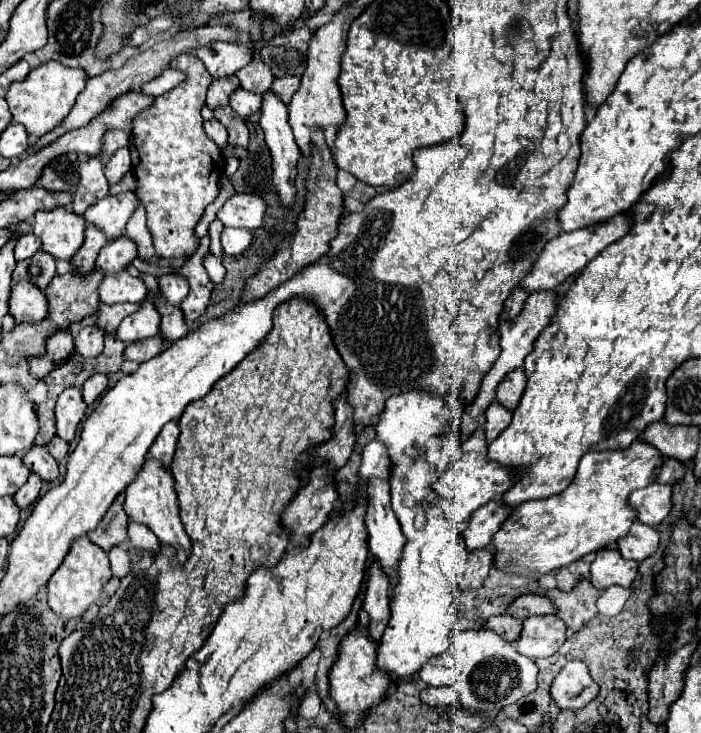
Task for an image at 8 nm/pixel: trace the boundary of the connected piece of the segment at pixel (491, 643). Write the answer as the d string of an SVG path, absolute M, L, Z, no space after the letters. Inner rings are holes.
M490 629L458 631L452 635L444 653L430 657L420 669L420 679L432 687L420 691L422 703L429 707L464 707L470 711L498 713L502 707L516 703L520 697L536 691L538 667L532 659L520 655L514 643L506 643ZM448 685L448 687L442 687Z

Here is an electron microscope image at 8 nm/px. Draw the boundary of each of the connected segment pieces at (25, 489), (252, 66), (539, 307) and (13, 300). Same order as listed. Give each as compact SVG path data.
M32 473L32 475L28 477L28 481L26 481L26 483L18 489L18 493L14 495L14 501L18 503L20 509L24 509L24 507L32 505L32 503L38 499L40 489L42 489L42 479L40 479L36 473Z
M252 59L246 67L238 69L236 77L238 77L242 89L248 89L248 91L254 91L254 93L260 93L260 95L266 93L272 87L272 81L274 81L270 67L266 67L260 59Z
M538 291L538 293L530 293L528 299L524 301L524 309L520 311L520 315L516 319L510 319L510 321L502 321L498 325L498 333L500 333L500 357L494 361L494 365L490 367L490 371L486 373L486 377L482 379L480 383L480 391L474 399L472 405L466 407L466 411L462 413L462 419L458 423L458 431L462 435L472 435L480 425L484 425L484 411L486 407L494 401L496 397L496 387L498 383L504 379L504 375L508 371L514 371L516 367L520 367L526 359L526 355L532 351L534 347L534 339L540 335L540 331L546 327L546 323L552 319L556 311L556 293L554 291Z
M24 279L12 287L8 307L16 321L36 323L46 317L46 295L34 287L34 283Z

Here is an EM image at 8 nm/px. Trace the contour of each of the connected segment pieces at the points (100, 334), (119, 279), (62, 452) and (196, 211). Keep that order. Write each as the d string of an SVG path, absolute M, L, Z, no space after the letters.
M96 325L84 327L78 333L74 345L76 345L76 353L78 355L82 355L84 359L94 359L94 357L98 357L102 353L102 347L104 347L104 331L98 329Z
M120 271L116 275L104 275L98 295L102 303L142 303L148 295L148 287L142 279L132 277L128 271Z
M58 435L48 443L48 449L50 449L50 455L56 459L56 461L62 461L68 453L68 443L64 439L60 439Z
M190 53L178 55L170 67L186 73L186 79L172 91L158 95L146 111L134 117L130 155L136 177L134 193L146 207L156 255L180 259L194 255L198 249L194 227L220 191L218 183L224 175L226 159L202 129L200 109L206 103L206 91L212 75L206 71L204 63Z

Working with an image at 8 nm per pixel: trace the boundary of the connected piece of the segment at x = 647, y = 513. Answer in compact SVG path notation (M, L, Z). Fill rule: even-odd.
M650 483L644 489L630 493L628 505L638 511L638 521L658 527L672 509L672 485Z

